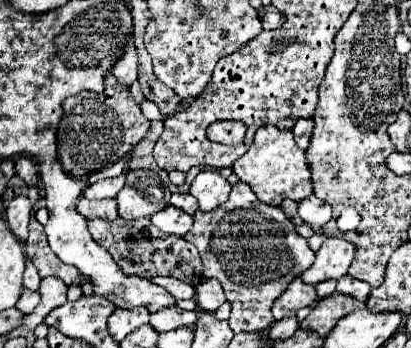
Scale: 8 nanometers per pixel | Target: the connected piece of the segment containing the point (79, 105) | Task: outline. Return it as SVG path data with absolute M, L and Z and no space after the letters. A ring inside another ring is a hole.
M110 71L104 73L102 93L82 91L68 97L62 105L64 113L58 123L56 145L62 169L72 177L86 177L116 163L140 143L150 127L150 121L142 115L140 107L132 99L130 87L120 85Z

